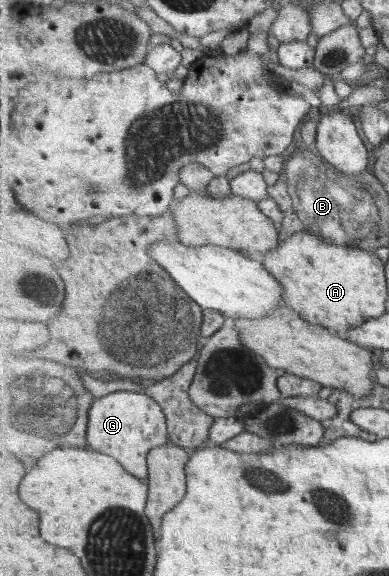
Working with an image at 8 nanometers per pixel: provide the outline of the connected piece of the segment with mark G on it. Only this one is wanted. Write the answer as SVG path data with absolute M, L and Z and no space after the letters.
M127 391L110 393L93 403L89 419L89 431L87 432L89 445L93 445L95 451L101 451L101 453L107 453L107 455L119 459L119 463L123 463L123 467L127 467L127 471L131 471L135 477L147 481L150 474L148 466L150 451L169 443L171 440L166 413L160 403L146 393L128 393Z

